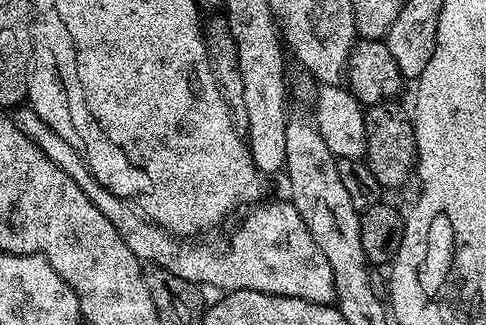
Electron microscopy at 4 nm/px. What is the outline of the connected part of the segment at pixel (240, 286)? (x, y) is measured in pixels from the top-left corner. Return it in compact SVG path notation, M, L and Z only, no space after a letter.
M25 109L16 115L16 122L22 132L39 147L45 155L56 164L116 225L116 233L124 237L124 245L136 253L143 264L153 265L157 270L167 271L173 275L184 277L184 281L210 287L219 287L219 292L259 291L269 295L283 295L293 299L303 299L313 303L333 304L336 299L334 292L334 270L328 265L328 257L320 253L312 233L304 225L300 213L294 208L293 202L266 203L249 208L246 220L235 229L227 241L226 247L217 251L210 243L198 244L198 241L183 241L172 237L169 231L159 227L143 217L137 206L131 205L118 195L113 195L107 187L96 181L94 174L88 169L81 151L72 149L60 133L56 133L47 125L33 109Z

